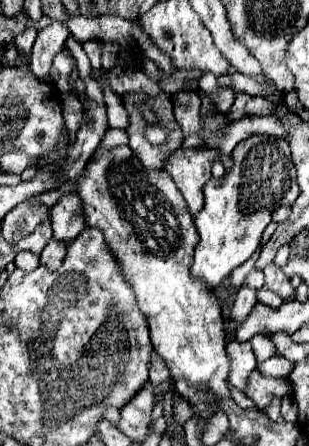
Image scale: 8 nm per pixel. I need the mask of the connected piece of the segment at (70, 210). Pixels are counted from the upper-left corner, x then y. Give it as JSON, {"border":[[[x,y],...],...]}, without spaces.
{"border":[[[64,195],[54,207],[52,207],[52,231],[54,239],[58,241],[72,241],[84,227],[84,211],[82,211],[82,199],[78,195]]]}

